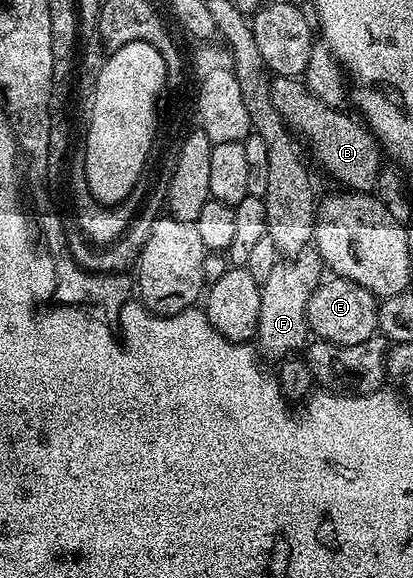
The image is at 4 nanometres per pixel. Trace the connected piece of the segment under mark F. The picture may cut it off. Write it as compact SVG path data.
M312 248L274 264L270 276L260 287L260 311L254 339L259 353L265 359L283 360L309 341L308 301L319 288L325 270L320 255Z

